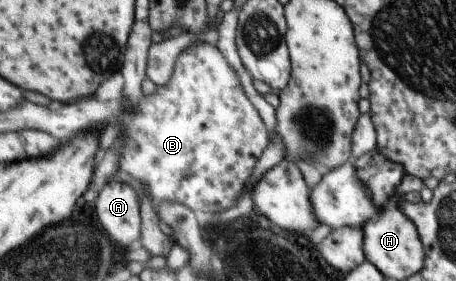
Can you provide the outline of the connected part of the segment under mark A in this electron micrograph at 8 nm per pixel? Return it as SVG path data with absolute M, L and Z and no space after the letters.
M110 182L96 199L98 221L116 245L133 249L142 235L140 195L124 182Z

